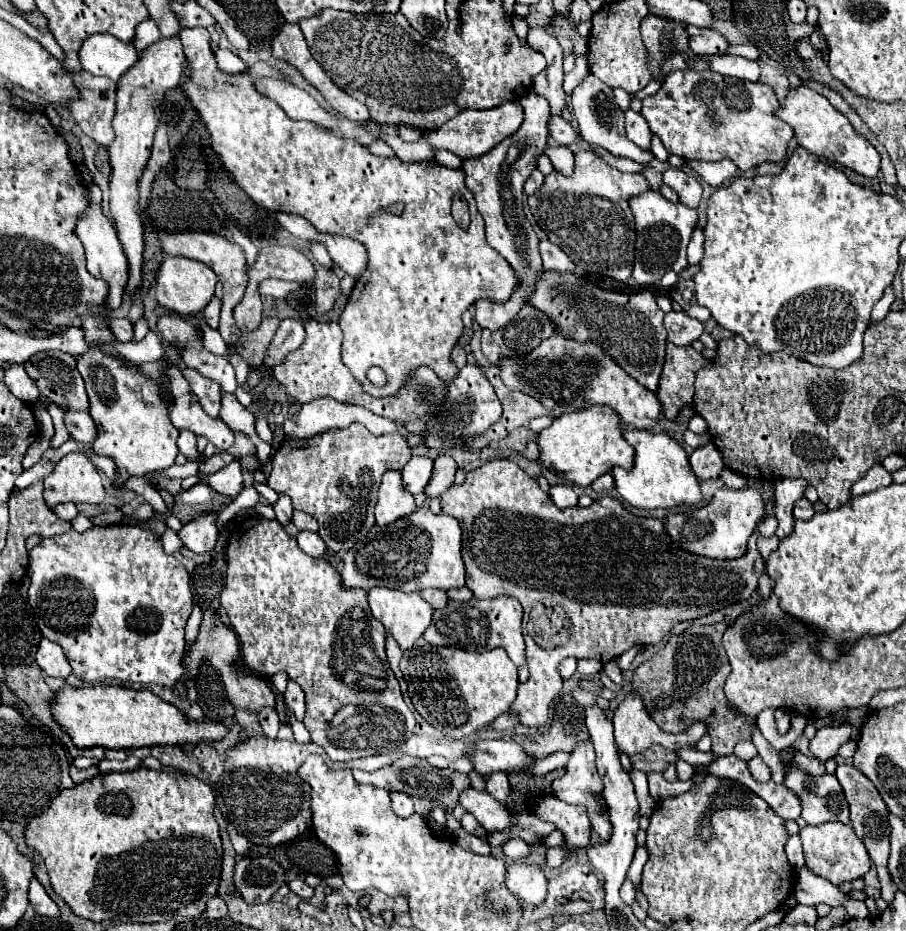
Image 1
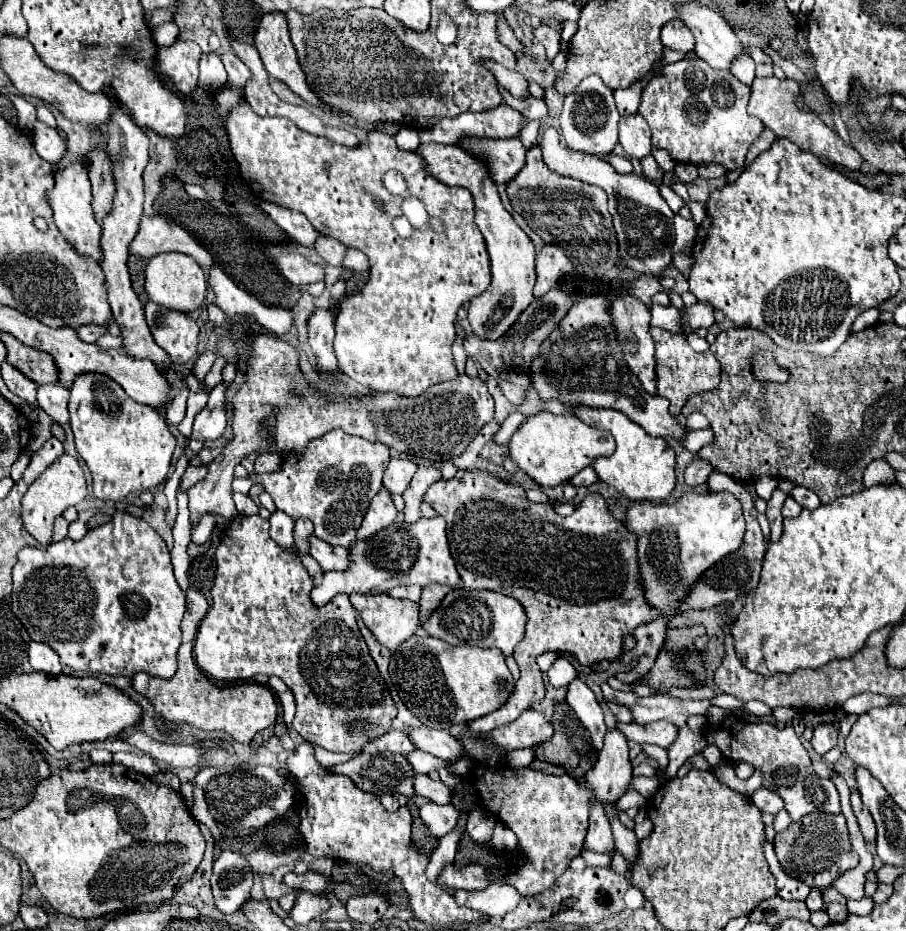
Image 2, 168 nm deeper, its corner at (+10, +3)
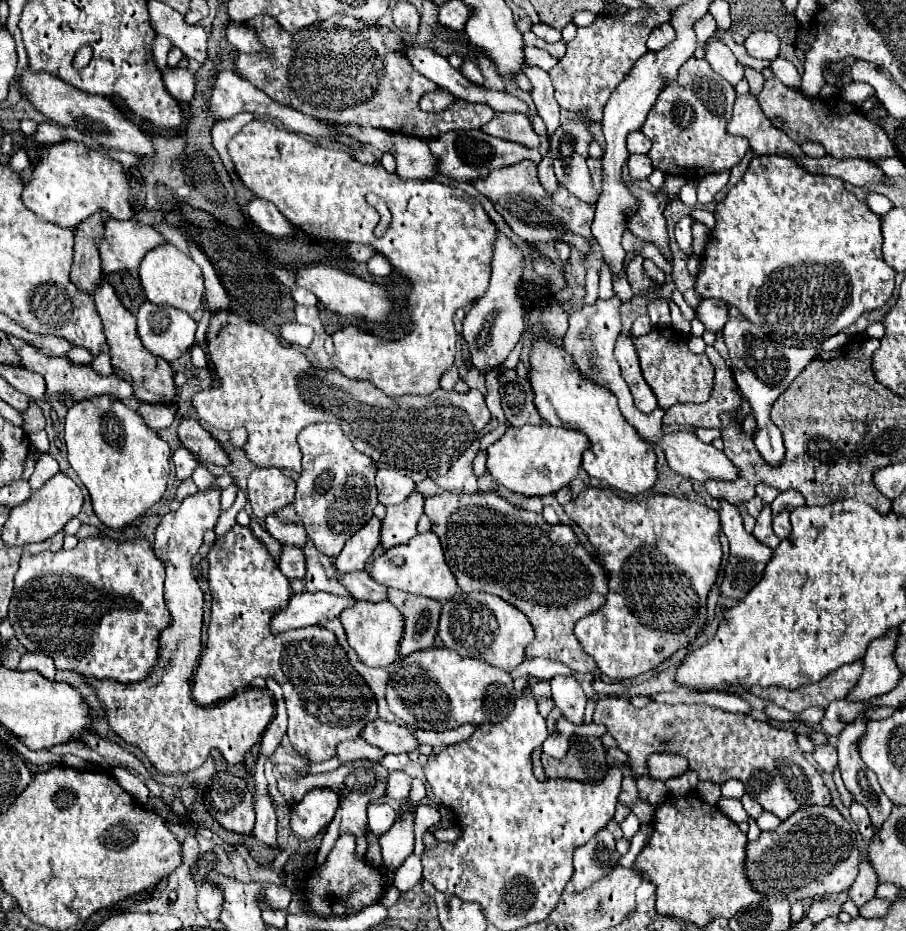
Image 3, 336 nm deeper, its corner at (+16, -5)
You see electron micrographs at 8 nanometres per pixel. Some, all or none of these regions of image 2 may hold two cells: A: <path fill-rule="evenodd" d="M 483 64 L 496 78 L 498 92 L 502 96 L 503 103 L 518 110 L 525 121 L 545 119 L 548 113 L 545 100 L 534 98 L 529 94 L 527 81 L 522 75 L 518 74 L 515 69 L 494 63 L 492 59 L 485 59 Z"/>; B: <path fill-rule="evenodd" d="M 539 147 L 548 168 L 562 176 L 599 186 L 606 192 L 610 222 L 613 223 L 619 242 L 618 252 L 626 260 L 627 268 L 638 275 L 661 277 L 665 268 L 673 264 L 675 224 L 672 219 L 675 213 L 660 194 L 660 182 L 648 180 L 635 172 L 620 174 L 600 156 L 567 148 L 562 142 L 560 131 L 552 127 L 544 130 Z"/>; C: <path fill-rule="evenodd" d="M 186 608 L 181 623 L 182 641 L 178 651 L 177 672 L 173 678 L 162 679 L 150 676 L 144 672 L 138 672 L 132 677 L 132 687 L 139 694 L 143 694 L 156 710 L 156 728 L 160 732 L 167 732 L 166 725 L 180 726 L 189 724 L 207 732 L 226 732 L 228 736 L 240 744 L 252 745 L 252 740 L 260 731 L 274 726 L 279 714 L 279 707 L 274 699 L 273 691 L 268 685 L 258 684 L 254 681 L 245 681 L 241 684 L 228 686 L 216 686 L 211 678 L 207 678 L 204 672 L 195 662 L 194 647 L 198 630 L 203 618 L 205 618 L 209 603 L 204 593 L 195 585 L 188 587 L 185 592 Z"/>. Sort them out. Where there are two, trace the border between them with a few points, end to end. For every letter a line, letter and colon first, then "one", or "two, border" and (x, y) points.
A: two, border (497, 83), (499, 82), (512, 95), (519, 98), (529, 95)
B: one
C: one

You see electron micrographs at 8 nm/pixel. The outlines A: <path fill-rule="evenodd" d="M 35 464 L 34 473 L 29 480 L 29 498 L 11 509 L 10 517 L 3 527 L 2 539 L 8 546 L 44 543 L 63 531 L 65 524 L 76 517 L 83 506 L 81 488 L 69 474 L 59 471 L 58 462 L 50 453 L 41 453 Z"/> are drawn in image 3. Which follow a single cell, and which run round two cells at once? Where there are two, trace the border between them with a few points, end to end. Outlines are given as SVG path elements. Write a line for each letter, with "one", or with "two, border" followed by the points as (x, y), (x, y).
A: two, border (59, 471), (54, 473), (38, 489), (31, 491)

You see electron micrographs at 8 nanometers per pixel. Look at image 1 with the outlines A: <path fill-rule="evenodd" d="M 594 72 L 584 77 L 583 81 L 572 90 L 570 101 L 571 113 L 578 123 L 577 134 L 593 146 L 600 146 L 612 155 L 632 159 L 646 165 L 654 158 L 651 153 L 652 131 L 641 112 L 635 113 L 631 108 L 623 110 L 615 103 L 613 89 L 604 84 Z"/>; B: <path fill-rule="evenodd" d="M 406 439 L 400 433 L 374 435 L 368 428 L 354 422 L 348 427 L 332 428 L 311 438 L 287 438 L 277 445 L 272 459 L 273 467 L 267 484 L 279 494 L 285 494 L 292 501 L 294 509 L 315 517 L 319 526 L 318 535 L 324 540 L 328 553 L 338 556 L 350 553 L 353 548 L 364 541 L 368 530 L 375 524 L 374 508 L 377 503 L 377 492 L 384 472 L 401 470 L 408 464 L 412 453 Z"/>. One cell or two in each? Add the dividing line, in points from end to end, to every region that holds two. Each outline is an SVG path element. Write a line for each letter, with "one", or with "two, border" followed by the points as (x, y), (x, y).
A: two, border (623, 110), (623, 129), (625, 135), (638, 146), (650, 150)
B: one

